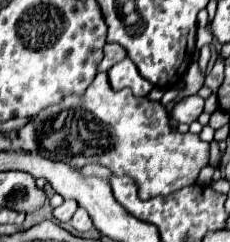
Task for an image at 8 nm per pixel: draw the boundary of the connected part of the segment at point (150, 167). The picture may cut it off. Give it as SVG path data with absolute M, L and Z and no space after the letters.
M99 73L83 95L67 95L67 99L61 99L61 103L45 107L45 111L33 115L21 129L17 129L17 139L23 151L37 153L45 159L65 161L73 167L99 163L109 167L115 175L129 175L137 181L139 195L145 199L169 195L185 185L193 185L197 181L199 171L209 163L209 143L201 141L199 135L181 135L179 131L173 131L169 127L165 107L159 101L135 97L129 89L113 91L107 81L107 73Z

